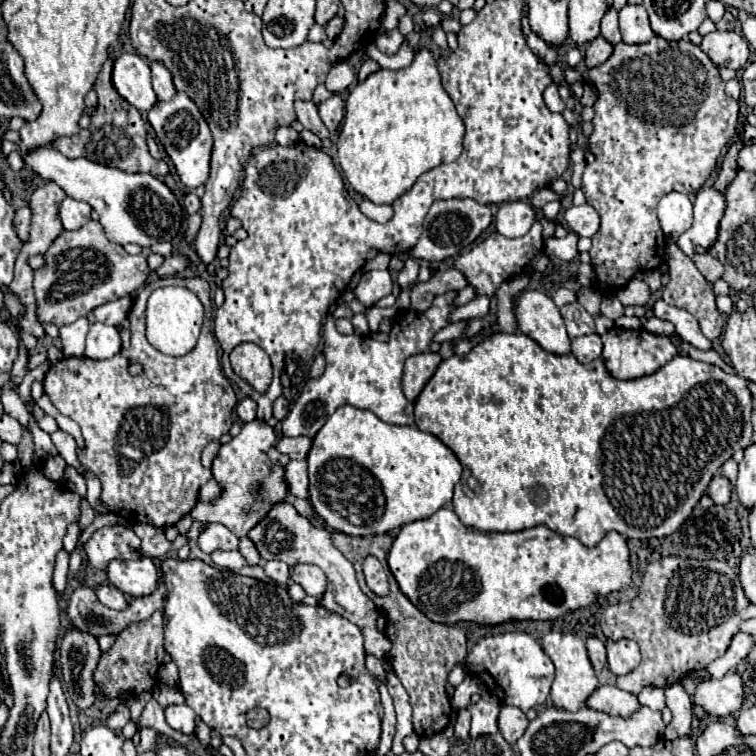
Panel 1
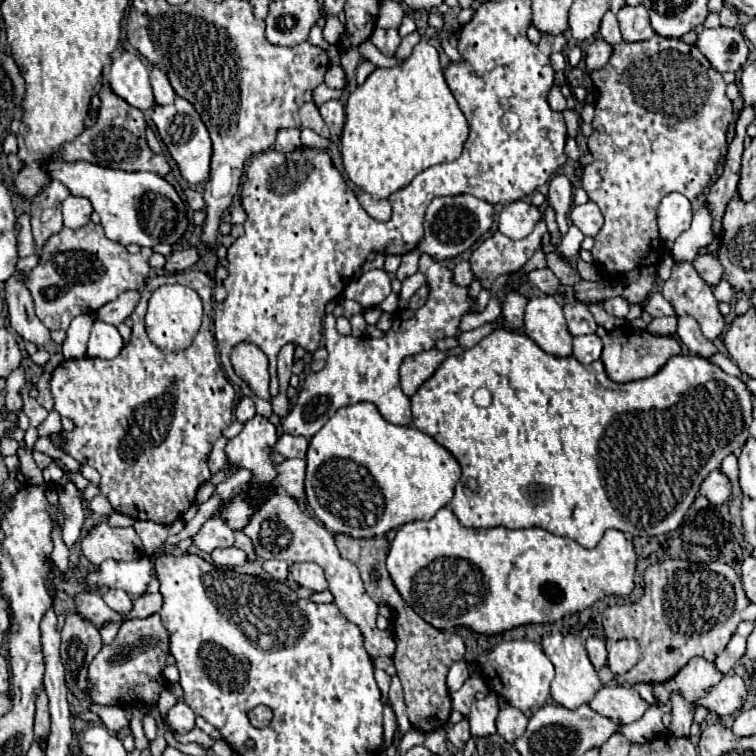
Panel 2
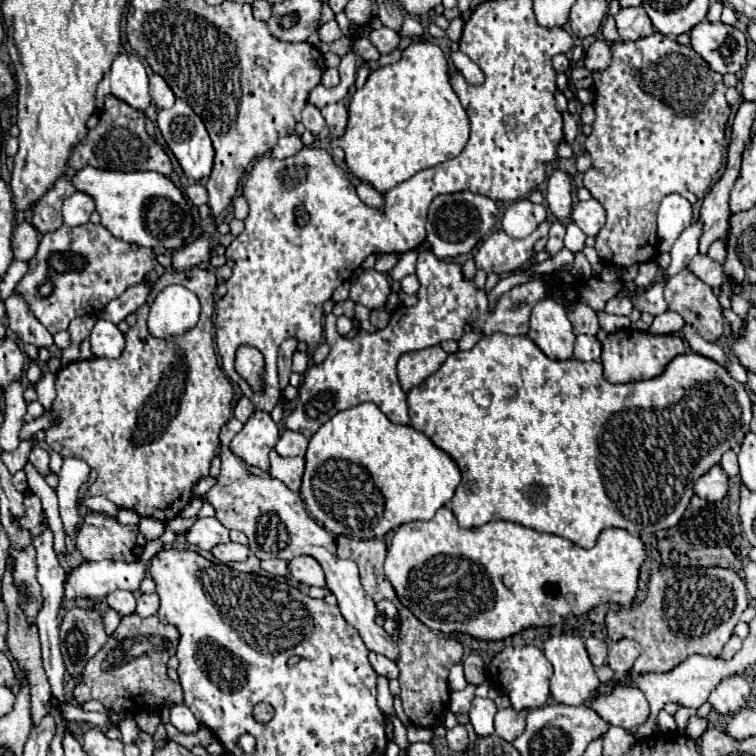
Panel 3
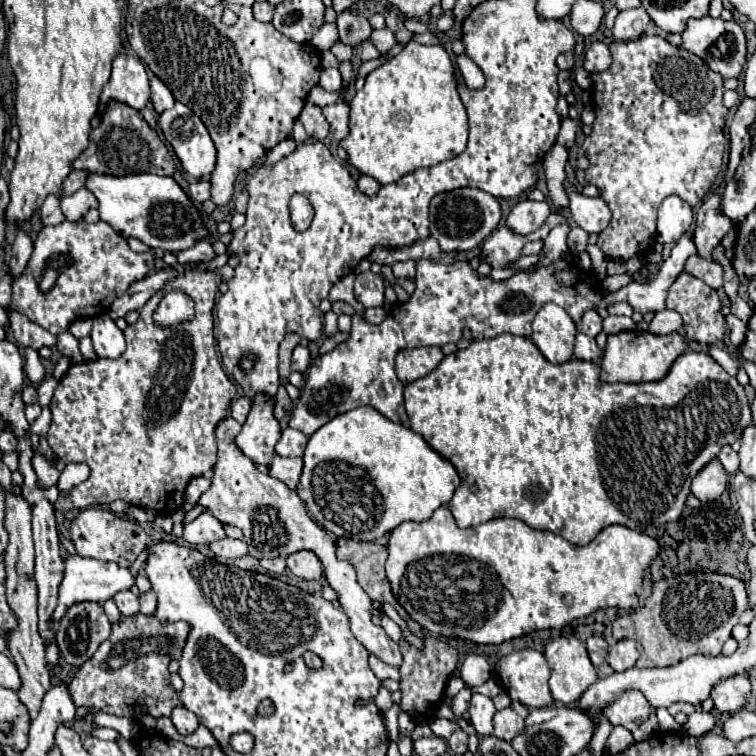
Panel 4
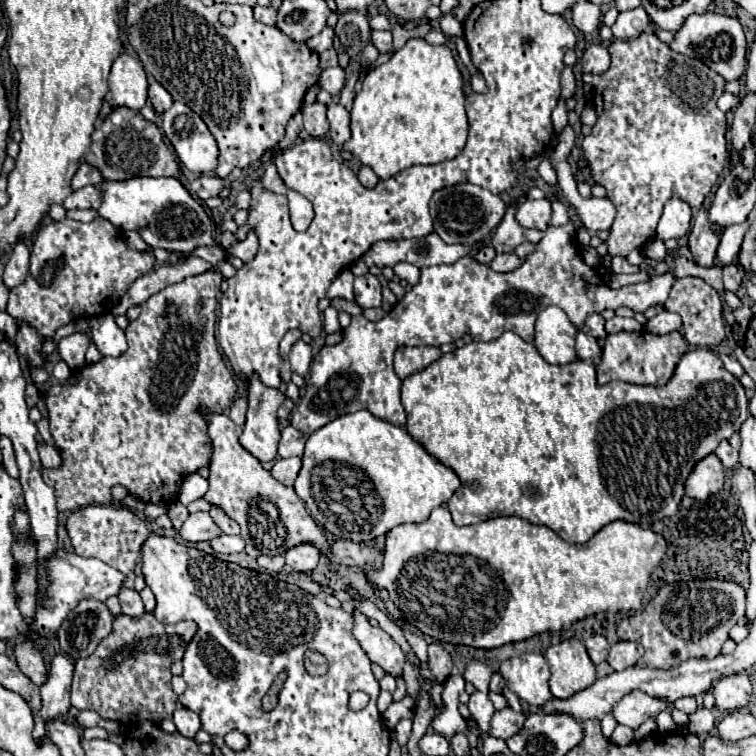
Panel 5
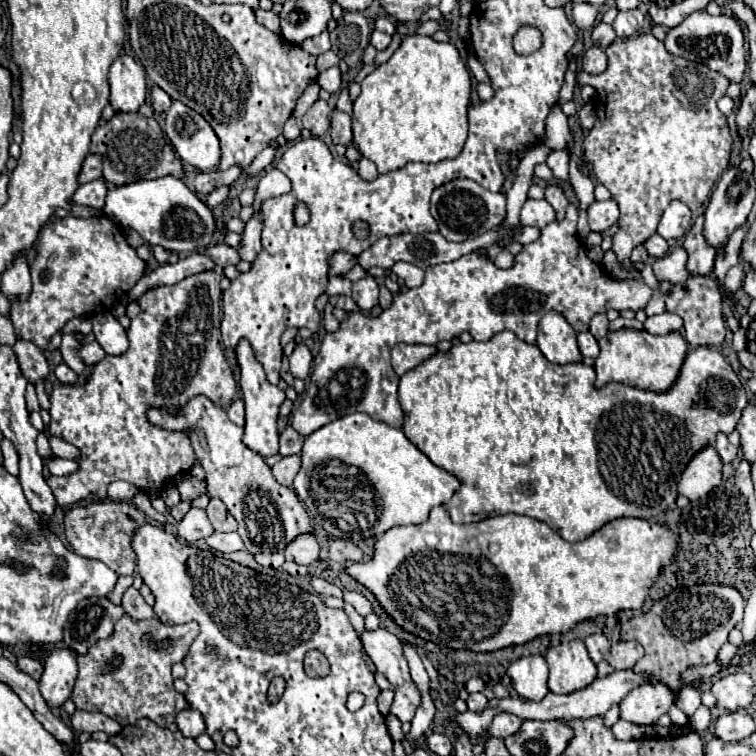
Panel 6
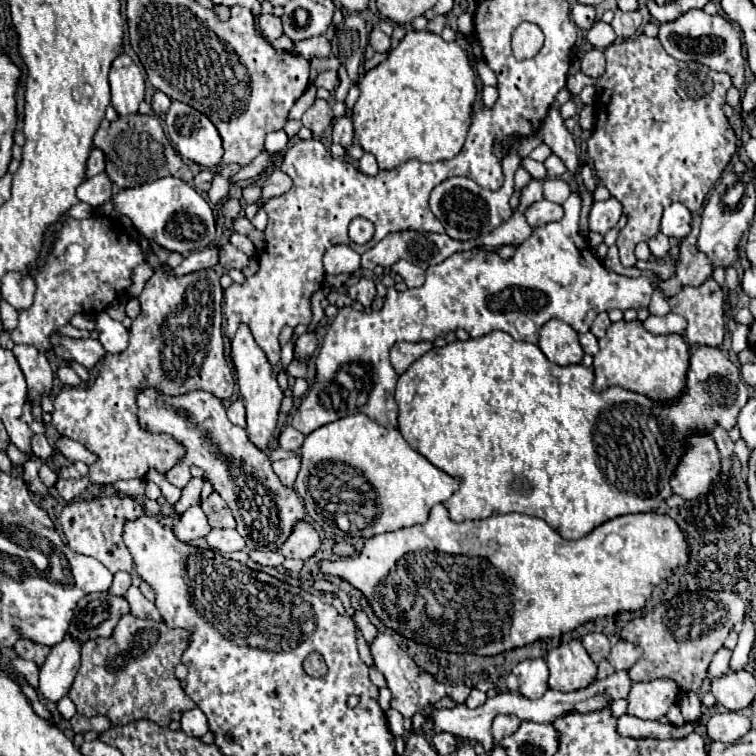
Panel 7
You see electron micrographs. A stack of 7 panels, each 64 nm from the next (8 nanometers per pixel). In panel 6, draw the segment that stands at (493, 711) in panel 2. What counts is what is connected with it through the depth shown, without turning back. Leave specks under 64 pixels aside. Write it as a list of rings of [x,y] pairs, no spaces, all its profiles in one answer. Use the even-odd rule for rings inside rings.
[[[474,692],[474,694],[470,694],[470,696],[468,696],[466,704],[468,704],[468,710],[478,712],[478,710],[484,710],[484,708],[486,708],[488,698],[486,698],[482,692]]]

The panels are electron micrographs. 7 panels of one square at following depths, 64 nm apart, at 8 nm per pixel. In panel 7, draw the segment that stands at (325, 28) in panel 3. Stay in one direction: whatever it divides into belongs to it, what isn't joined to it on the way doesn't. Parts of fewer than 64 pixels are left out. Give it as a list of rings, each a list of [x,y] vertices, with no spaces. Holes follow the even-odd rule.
[[[316,36],[316,38],[308,38],[302,42],[296,42],[292,52],[312,60],[312,58],[330,58],[332,50],[330,50],[330,42],[324,36]]]

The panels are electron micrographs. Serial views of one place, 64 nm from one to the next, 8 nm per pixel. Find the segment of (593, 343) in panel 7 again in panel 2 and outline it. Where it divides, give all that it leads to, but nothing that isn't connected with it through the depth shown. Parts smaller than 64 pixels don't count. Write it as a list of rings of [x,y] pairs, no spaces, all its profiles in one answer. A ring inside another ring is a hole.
[[[586,334],[586,336],[576,336],[574,338],[574,358],[580,364],[590,364],[600,358],[602,352],[602,342],[596,334]]]

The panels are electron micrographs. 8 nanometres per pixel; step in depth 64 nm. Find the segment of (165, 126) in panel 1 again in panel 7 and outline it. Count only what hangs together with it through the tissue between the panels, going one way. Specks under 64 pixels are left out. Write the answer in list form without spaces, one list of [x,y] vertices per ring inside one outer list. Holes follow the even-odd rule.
[[[172,100],[166,112],[168,138],[176,146],[182,158],[188,158],[200,166],[214,168],[222,160],[222,138],[212,120],[192,106]]]

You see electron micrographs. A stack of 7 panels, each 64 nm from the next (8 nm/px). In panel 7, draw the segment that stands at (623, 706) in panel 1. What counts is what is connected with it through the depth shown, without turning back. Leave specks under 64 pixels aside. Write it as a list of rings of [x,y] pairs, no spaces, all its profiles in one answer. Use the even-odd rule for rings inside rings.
[[[668,678],[638,682],[628,694],[628,714],[642,720],[662,718],[672,704],[676,704],[680,686]]]

